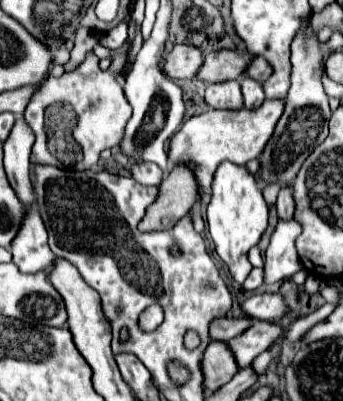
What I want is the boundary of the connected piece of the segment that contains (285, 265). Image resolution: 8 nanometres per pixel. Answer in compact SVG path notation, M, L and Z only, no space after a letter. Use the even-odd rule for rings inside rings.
M295 218L277 222L277 228L265 250L263 269L267 284L289 278L291 274L303 268L295 250L295 240L299 234L301 234L301 224L297 224Z

